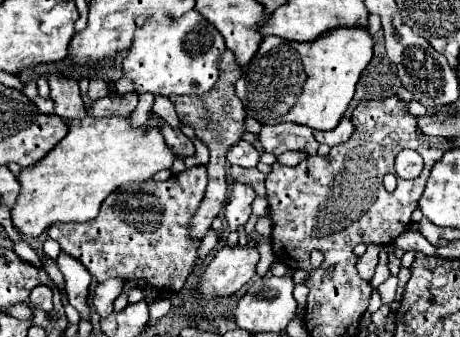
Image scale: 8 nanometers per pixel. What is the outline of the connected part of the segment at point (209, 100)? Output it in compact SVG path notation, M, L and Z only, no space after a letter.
M226 48L222 52L222 62L220 62L220 78L218 84L206 92L206 96L170 96L170 102L174 104L178 118L182 124L194 128L196 138L200 138L208 150L210 150L210 160L206 164L208 170L208 188L206 188L206 196L198 208L198 212L194 214L192 222L190 222L190 232L196 240L202 240L206 230L212 224L212 218L218 216L228 200L228 184L226 184L226 152L230 146L234 146L238 140L242 140L244 132L246 132L246 124L244 124L244 106L238 100L236 92L234 92L234 84L236 80L242 76L242 68L236 62L234 54Z

